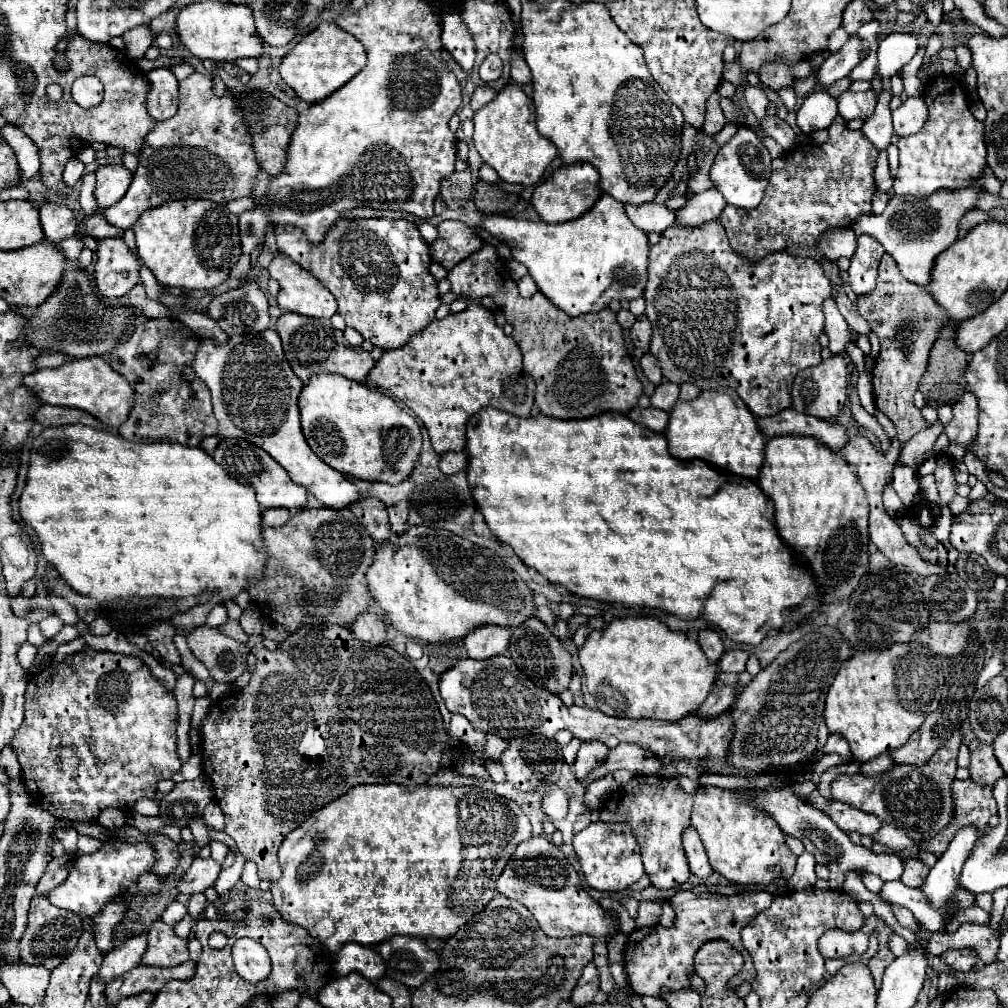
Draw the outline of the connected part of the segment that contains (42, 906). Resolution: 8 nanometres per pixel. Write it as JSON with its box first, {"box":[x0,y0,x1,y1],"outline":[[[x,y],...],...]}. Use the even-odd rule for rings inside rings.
{"box":[19,894,83,970],"outline":[[[35,894],[31,898],[27,930],[19,940],[21,962],[35,964],[35,966],[45,966],[45,968],[53,970],[77,946],[77,940],[79,940],[81,934],[83,934],[83,922],[77,914],[73,914],[71,910],[63,910],[63,908],[53,906],[47,900],[47,896],[43,896],[43,894]]]}

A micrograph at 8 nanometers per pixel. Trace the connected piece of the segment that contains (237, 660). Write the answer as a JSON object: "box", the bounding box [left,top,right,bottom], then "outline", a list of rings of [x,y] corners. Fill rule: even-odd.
{"box":[187,626,245,682],"outline":[[[197,626],[187,636],[191,652],[219,682],[233,682],[245,670],[245,646],[213,626]]]}

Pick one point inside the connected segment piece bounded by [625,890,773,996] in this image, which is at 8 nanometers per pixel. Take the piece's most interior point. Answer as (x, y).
(660, 959)

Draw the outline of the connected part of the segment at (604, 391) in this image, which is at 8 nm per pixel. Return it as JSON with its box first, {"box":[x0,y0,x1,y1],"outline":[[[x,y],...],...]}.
{"box":[447,242,643,418],"outline":[[[483,242],[481,250],[453,266],[447,280],[453,294],[471,300],[489,296],[501,308],[507,322],[513,326],[513,340],[521,348],[525,372],[533,376],[537,384],[535,404],[541,414],[551,418],[591,418],[607,410],[625,414],[637,406],[643,388],[625,350],[623,330],[617,324],[615,314],[609,308],[603,308],[601,312],[571,318],[557,310],[539,292],[533,298],[523,298],[506,269],[495,248],[489,242]]]}

